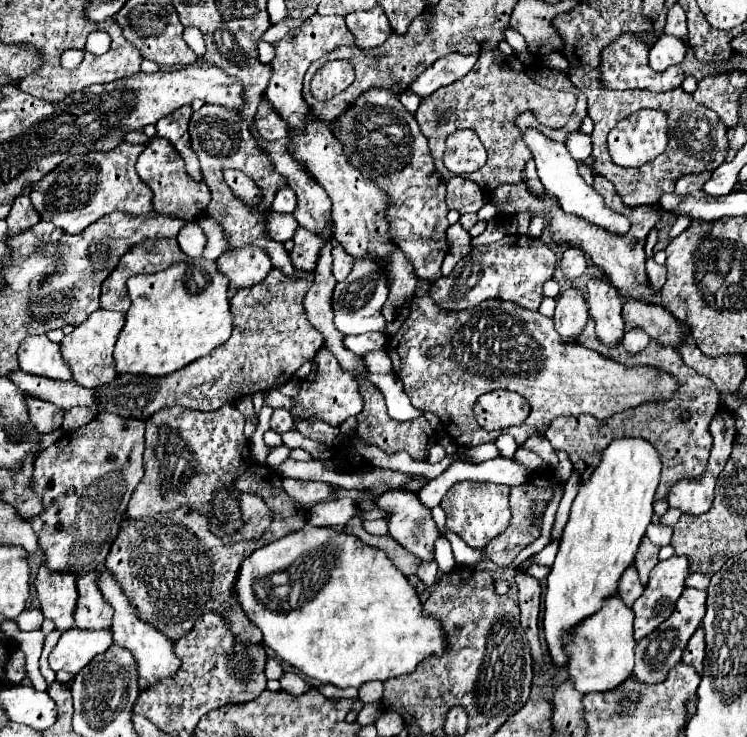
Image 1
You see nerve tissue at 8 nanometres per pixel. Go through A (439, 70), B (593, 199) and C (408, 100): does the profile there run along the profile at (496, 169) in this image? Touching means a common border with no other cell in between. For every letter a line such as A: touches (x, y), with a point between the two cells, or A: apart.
A: touches (454, 81)
B: touches (526, 145)
C: touches (418, 105)

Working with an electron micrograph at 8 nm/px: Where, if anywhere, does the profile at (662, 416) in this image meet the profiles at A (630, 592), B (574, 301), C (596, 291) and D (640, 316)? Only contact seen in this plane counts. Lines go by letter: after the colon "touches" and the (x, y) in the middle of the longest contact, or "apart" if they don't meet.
A: apart
B: touches (582, 331)
C: touches (598, 337)
D: touches (663, 344)

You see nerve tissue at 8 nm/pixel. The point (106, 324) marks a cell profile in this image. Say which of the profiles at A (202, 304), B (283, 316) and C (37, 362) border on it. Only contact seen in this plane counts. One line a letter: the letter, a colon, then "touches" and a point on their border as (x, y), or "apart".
A: touches (114, 345)
B: touches (107, 382)
C: touches (65, 362)

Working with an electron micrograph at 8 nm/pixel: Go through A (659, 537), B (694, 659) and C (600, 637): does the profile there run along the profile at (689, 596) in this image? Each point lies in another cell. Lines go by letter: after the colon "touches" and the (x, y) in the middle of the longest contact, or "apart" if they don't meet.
A: apart
B: touches (687, 642)
C: touches (633, 657)

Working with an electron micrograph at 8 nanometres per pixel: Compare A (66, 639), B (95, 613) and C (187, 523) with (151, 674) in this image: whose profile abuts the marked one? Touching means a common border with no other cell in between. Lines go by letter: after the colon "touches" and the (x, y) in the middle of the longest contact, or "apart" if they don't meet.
A: touches (112, 635)
B: touches (106, 600)
C: touches (134, 609)

